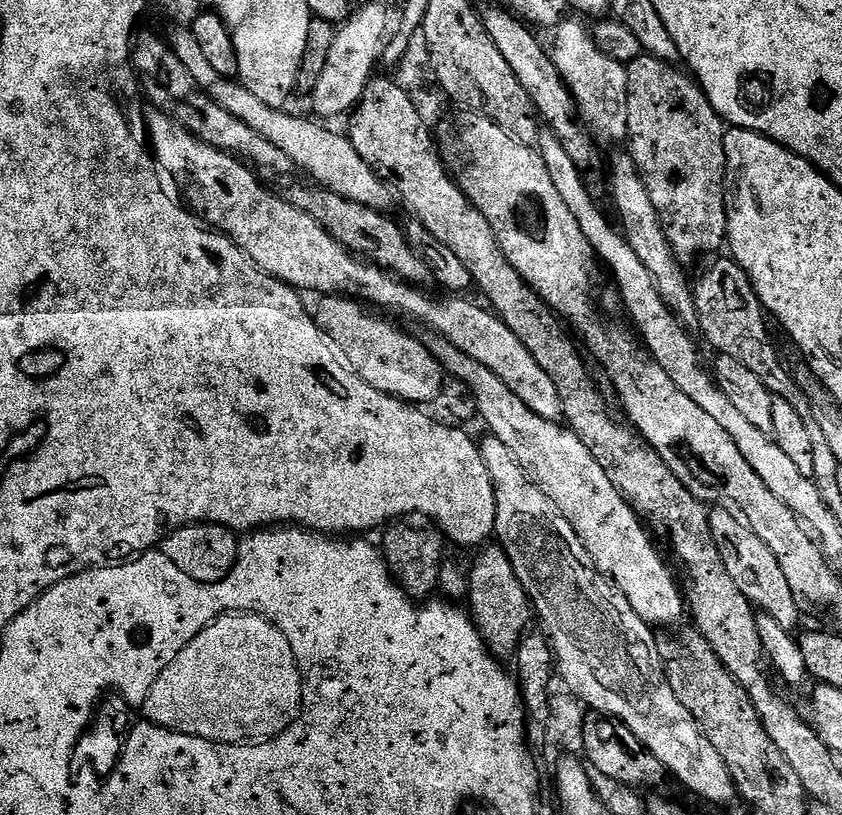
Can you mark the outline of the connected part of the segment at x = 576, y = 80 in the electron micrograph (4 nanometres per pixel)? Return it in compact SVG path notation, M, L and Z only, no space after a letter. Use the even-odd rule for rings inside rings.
M565 18L556 25L554 35L556 35L556 45L550 48L552 61L556 63L556 69L560 71L560 77L564 79L564 85L572 91L572 97L576 100L576 107L579 111L579 119L590 129L590 132L597 141L605 140L612 144L615 140L621 142L628 139L628 69L625 65L614 62L592 40L591 31L587 27L583 28L579 24L579 19Z

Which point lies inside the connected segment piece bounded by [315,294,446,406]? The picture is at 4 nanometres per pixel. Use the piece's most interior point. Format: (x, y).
(392, 361)

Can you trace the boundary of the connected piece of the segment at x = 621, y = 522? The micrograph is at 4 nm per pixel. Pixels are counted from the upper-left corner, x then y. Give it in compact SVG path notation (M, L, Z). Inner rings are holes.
M504 382L496 384L496 404L477 404L478 416L488 426L487 431L514 454L528 478L553 502L556 509L571 524L580 541L586 546L595 566L607 576L623 594L634 612L648 625L659 628L676 623L684 615L686 602L669 568L652 544L653 537L643 521L622 498L619 490L606 477L606 472L590 450L572 429L553 420L546 420L534 414Z

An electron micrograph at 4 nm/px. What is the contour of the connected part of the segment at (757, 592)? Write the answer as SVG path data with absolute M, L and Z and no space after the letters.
M717 507L709 515L708 521L714 534L714 546L718 546L718 554L722 554L722 562L726 562L726 574L734 578L734 586L742 590L753 609L774 618L778 626L787 630L794 629L800 620L801 605L790 590L790 582L786 582L786 574L782 574L782 566L770 546L766 546L766 542L762 542L762 538L758 538L758 534L754 534L754 530L750 530L735 511L727 507Z

